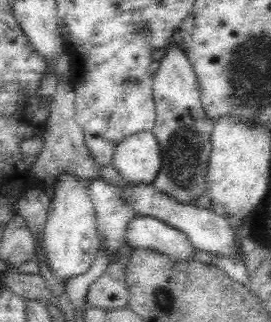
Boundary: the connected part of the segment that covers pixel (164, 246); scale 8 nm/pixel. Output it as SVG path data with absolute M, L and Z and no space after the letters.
M133 216L125 231L125 240L134 249L155 250L173 260L193 261L195 248L185 233L153 216Z

